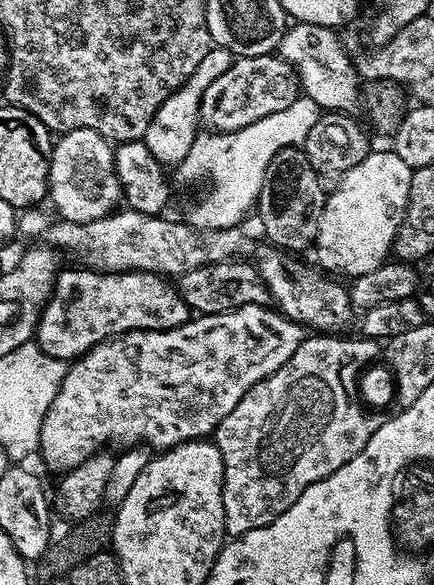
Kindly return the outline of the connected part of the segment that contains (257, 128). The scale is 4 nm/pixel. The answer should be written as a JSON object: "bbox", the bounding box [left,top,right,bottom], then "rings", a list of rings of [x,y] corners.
{"bbox":[179,94,323,230],"rings":[[[301,94],[298,99],[285,110],[276,111],[267,118],[259,118],[259,122],[251,122],[251,126],[243,126],[234,132],[206,131],[194,138],[190,152],[179,165],[181,176],[185,180],[201,180],[209,176],[213,185],[209,193],[190,210],[188,223],[197,228],[223,230],[242,223],[245,215],[259,198],[259,190],[263,186],[263,178],[267,174],[267,166],[271,158],[284,148],[296,148],[304,145],[307,134],[311,134],[311,126],[323,115],[323,109],[310,97]]]}

